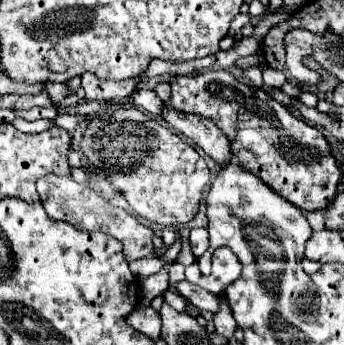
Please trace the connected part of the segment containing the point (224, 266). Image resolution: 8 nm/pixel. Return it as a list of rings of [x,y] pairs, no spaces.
[[[218,248],[212,256],[212,274],[210,276],[198,276],[194,278],[190,274],[190,266],[186,268],[186,280],[212,292],[212,294],[224,294],[228,284],[232,284],[242,274],[242,264],[228,248]]]

